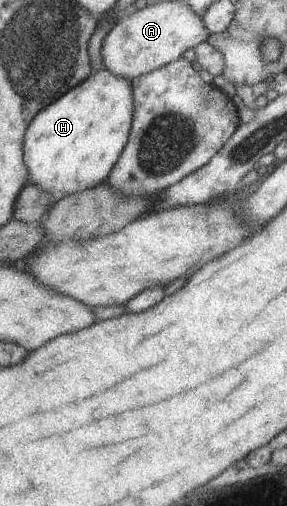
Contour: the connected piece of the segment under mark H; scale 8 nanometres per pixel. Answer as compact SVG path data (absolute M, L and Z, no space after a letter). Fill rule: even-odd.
M106 69L90 73L86 80L78 82L39 110L24 130L22 160L28 172L27 182L56 200L104 183L126 146L132 112L129 81Z

